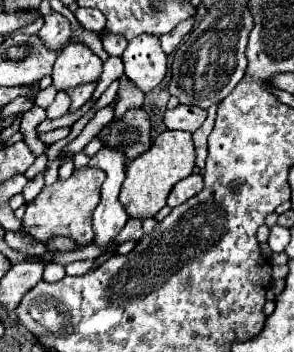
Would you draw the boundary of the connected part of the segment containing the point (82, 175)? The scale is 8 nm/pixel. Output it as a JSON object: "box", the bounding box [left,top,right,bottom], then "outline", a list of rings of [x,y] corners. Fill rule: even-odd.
{"box":[22,167,104,247],"outline":[[[80,167],[72,173],[70,179],[58,179],[52,185],[44,185],[42,193],[26,203],[26,213],[22,217],[22,231],[26,237],[32,237],[38,243],[48,245],[52,237],[70,237],[80,247],[86,247],[94,239],[92,231],[92,211],[100,199],[100,187],[104,183],[104,173],[96,167]]]}

